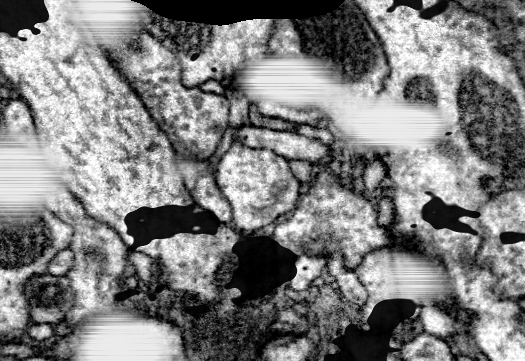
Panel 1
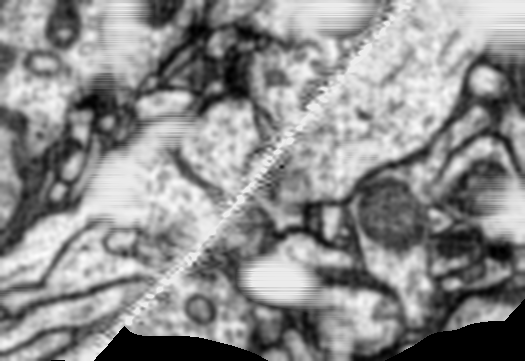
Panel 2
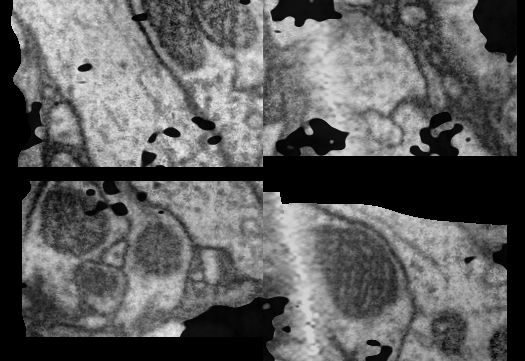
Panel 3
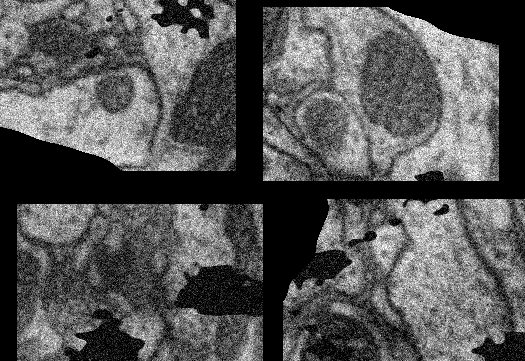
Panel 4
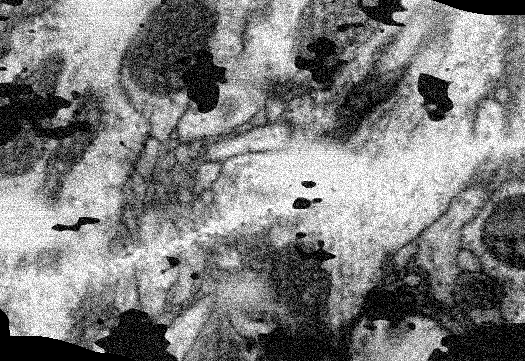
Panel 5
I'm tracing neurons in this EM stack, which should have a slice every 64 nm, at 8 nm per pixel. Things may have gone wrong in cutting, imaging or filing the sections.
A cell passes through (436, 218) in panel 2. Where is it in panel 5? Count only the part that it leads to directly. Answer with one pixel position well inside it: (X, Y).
(468, 261)

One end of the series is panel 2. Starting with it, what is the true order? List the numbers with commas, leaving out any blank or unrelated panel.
2, 3, 1, 5, 4

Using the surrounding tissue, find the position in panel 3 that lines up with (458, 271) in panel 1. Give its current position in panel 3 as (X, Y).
(495, 118)

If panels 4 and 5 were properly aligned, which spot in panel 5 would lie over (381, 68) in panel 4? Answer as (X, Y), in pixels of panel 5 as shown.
(186, 43)

